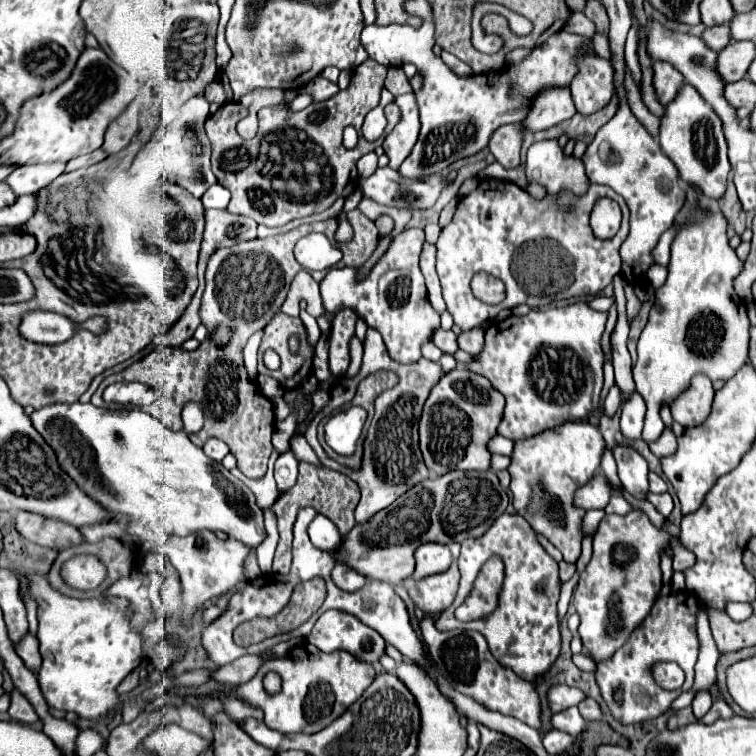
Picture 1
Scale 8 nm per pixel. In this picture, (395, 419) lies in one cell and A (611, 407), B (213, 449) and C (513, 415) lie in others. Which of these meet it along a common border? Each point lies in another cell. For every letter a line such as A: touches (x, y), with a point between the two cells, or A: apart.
A: apart
B: apart
C: apart

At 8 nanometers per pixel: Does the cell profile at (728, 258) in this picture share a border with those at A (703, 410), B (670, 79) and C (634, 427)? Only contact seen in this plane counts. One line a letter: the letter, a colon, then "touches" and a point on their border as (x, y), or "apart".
A: touches (690, 384)
B: apart
C: touches (645, 411)

